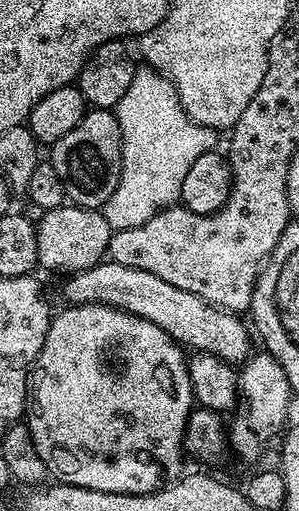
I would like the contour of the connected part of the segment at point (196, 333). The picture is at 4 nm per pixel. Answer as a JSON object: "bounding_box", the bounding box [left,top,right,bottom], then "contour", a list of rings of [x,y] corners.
{"bounding_box":[62,259,251,363],"contour":[[[103,259],[90,269],[69,274],[65,281],[66,286],[63,287],[62,293],[67,297],[70,305],[97,303],[122,309],[126,313],[148,319],[150,323],[156,323],[156,327],[164,330],[179,345],[186,347],[190,344],[191,350],[210,353],[227,363],[242,363],[251,356],[250,333],[246,330],[246,325],[242,322],[243,318],[239,314],[230,313],[226,309],[221,309],[219,305],[208,303],[200,299],[200,295],[192,295],[192,291],[180,291],[180,287],[172,287],[172,283],[164,283],[160,275],[152,275],[152,271],[140,271],[136,267],[124,267],[115,261]]]}

